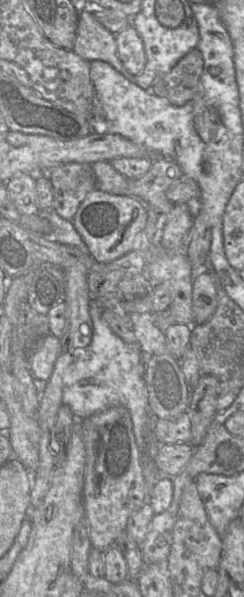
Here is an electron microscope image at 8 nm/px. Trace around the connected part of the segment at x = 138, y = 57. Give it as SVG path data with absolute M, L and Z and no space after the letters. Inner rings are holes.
M129 25L123 31L115 34L118 58L123 66L133 75L139 75L146 63L146 53L143 41L136 29Z

